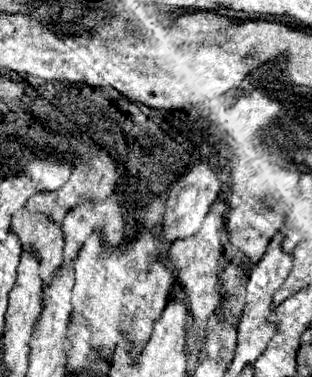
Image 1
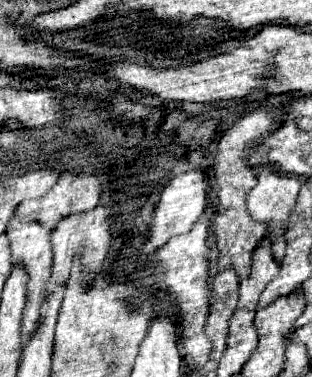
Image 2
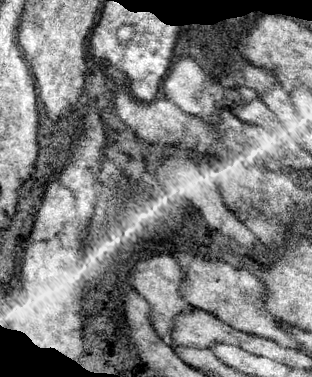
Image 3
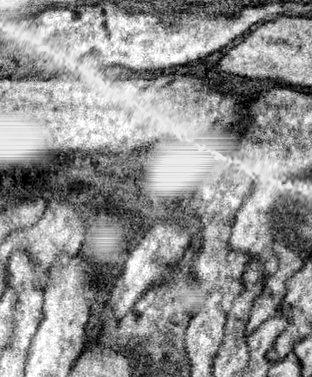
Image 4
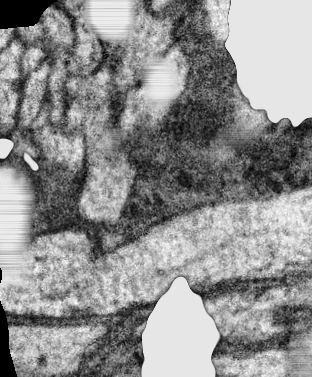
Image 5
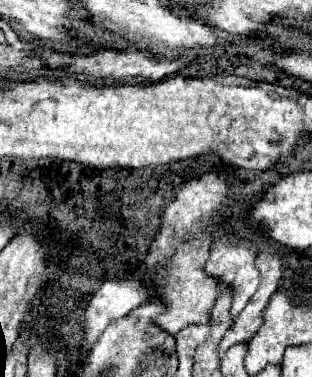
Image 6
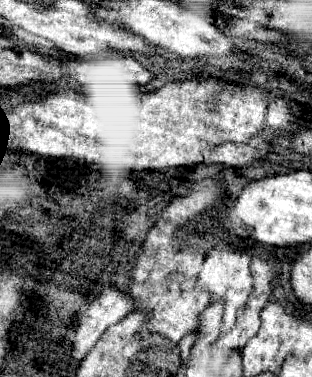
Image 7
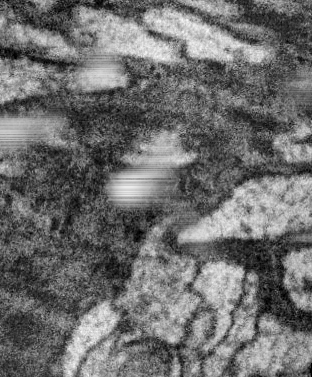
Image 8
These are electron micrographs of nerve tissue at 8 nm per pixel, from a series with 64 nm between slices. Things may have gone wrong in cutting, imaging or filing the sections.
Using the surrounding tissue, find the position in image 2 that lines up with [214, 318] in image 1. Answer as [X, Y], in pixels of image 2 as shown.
[210, 312]

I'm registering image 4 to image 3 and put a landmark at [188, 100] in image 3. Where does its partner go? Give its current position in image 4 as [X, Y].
[259, 204]

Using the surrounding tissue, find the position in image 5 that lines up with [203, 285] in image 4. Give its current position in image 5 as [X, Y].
[94, 107]

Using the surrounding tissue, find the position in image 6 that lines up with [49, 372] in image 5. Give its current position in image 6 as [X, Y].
[302, 35]

